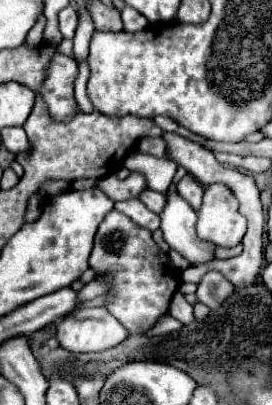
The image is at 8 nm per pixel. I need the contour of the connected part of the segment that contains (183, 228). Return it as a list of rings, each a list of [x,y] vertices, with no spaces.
[[[166,192],[168,206],[160,212],[162,224],[160,230],[164,232],[164,240],[170,244],[172,250],[178,250],[184,258],[190,260],[192,266],[204,264],[214,256],[214,244],[196,238],[196,212],[178,192]]]

